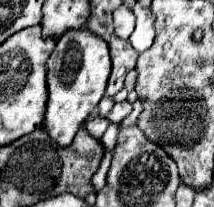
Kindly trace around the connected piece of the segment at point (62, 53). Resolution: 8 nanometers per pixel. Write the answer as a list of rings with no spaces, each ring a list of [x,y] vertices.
[[[68,30],[56,40],[54,54],[48,58],[48,102],[42,124],[56,144],[66,146],[72,142],[78,128],[102,100],[108,76],[110,52],[102,38],[90,34],[88,30]]]

